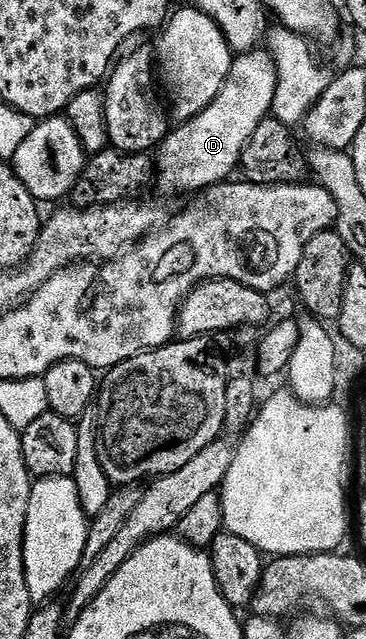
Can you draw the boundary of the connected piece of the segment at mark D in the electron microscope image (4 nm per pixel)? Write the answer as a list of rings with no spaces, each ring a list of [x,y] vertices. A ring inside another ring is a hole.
[[[268,52],[240,54],[214,101],[201,114],[178,124],[161,142],[155,153],[156,188],[181,193],[184,189],[204,191],[228,182],[238,172],[243,147],[255,135],[255,127],[270,116],[276,82],[277,64]]]

